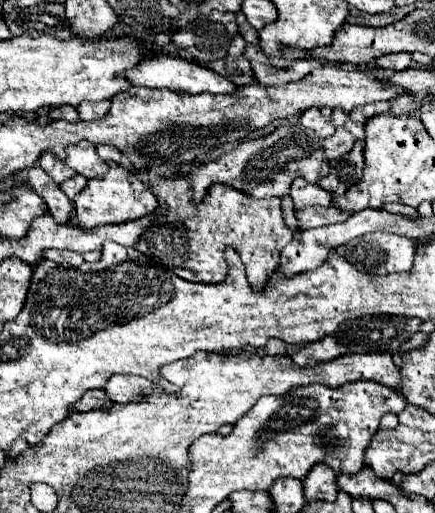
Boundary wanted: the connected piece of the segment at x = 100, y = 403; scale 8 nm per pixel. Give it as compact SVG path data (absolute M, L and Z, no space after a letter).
M91 389L83 395L83 399L75 405L75 411L93 411L93 409L107 409L109 405L113 405L113 401L109 401L109 397L105 397L103 389Z

